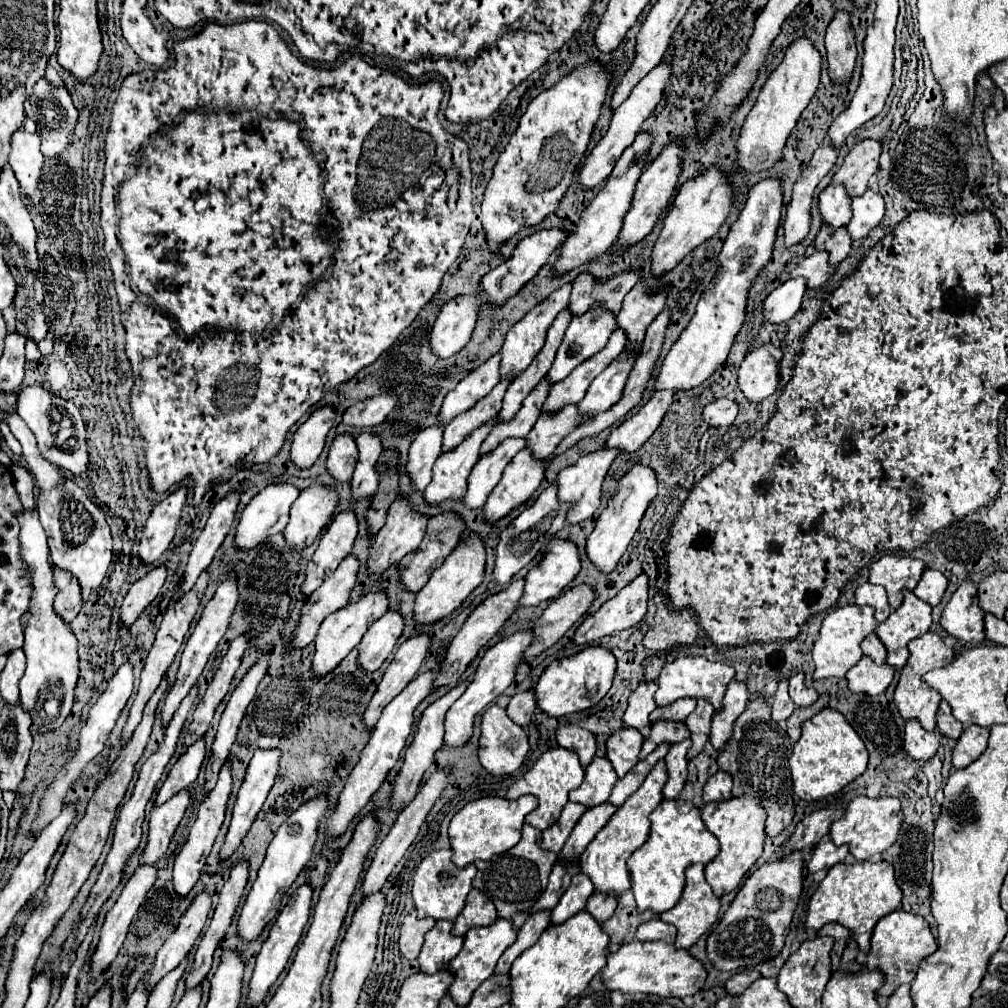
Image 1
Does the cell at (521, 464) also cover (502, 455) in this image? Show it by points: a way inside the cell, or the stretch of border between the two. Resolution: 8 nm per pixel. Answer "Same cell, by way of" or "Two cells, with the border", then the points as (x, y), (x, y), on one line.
Two cells, with the border (483, 508), (490, 493), (492, 493), (494, 487), (502, 479), (504, 469), (508, 466), (508, 463), (526, 447)

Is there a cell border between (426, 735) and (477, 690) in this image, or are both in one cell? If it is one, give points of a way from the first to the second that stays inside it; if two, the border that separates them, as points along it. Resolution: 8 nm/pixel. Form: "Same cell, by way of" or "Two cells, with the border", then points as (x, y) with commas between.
Two cells, with the border (445, 746), (444, 735), (447, 710), (464, 694), (467, 686), (472, 682), (471, 677)

